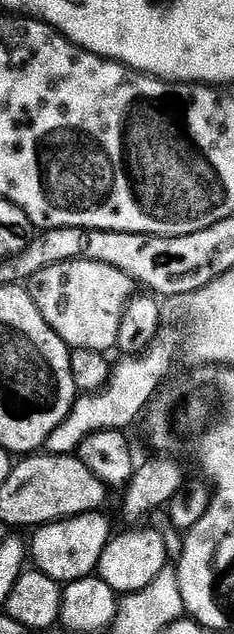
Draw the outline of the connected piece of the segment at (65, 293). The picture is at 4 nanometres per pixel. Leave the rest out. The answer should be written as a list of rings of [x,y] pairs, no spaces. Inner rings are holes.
[[[82,259],[69,263],[50,265],[31,276],[30,294],[42,317],[72,349],[94,349],[111,352],[118,341],[118,329],[122,325],[124,308],[134,294],[134,284],[129,275],[110,265],[98,264],[84,267]],[[68,269],[72,269],[72,281],[68,281]],[[82,269],[86,275],[82,275]]]

